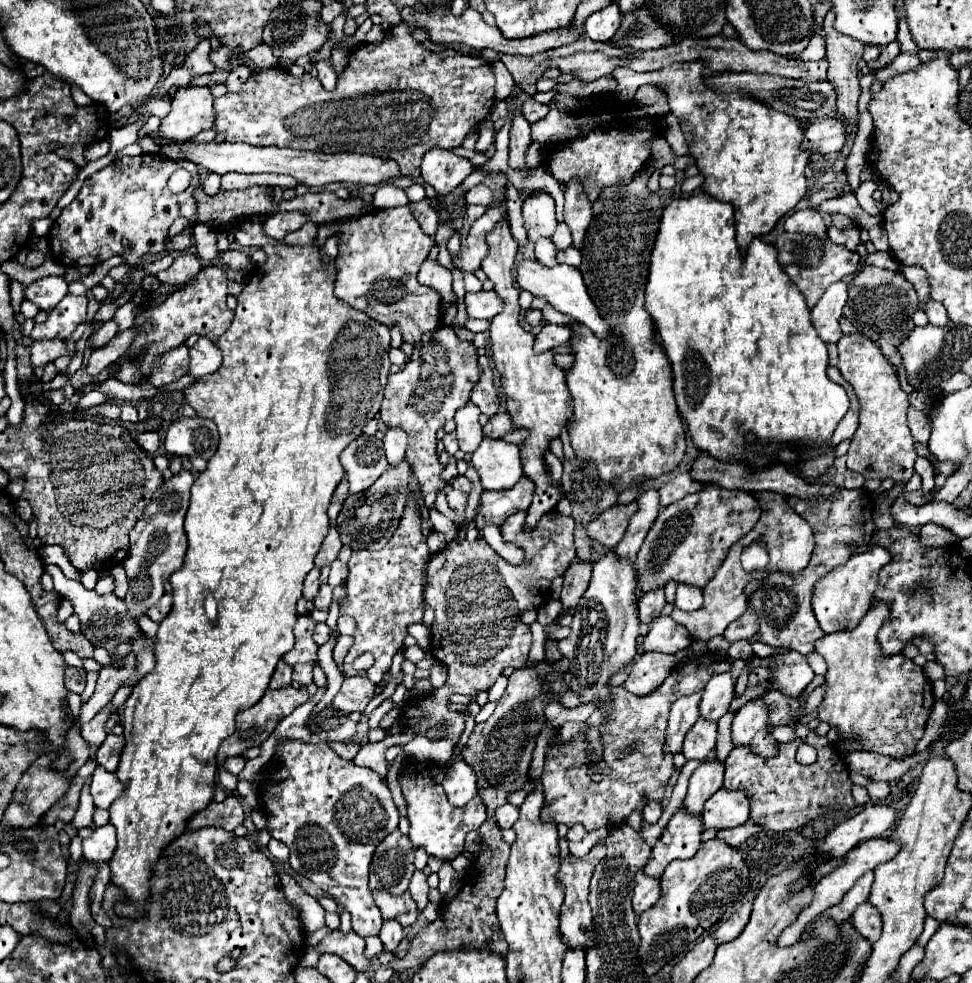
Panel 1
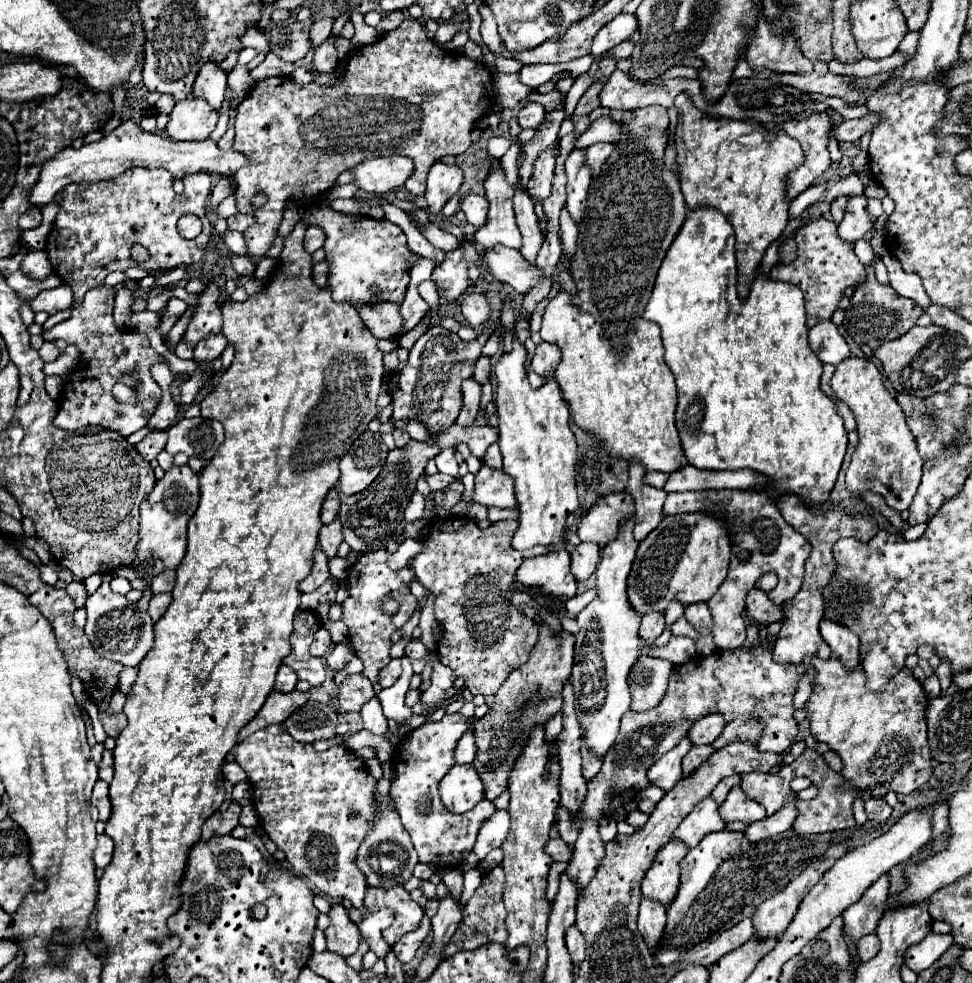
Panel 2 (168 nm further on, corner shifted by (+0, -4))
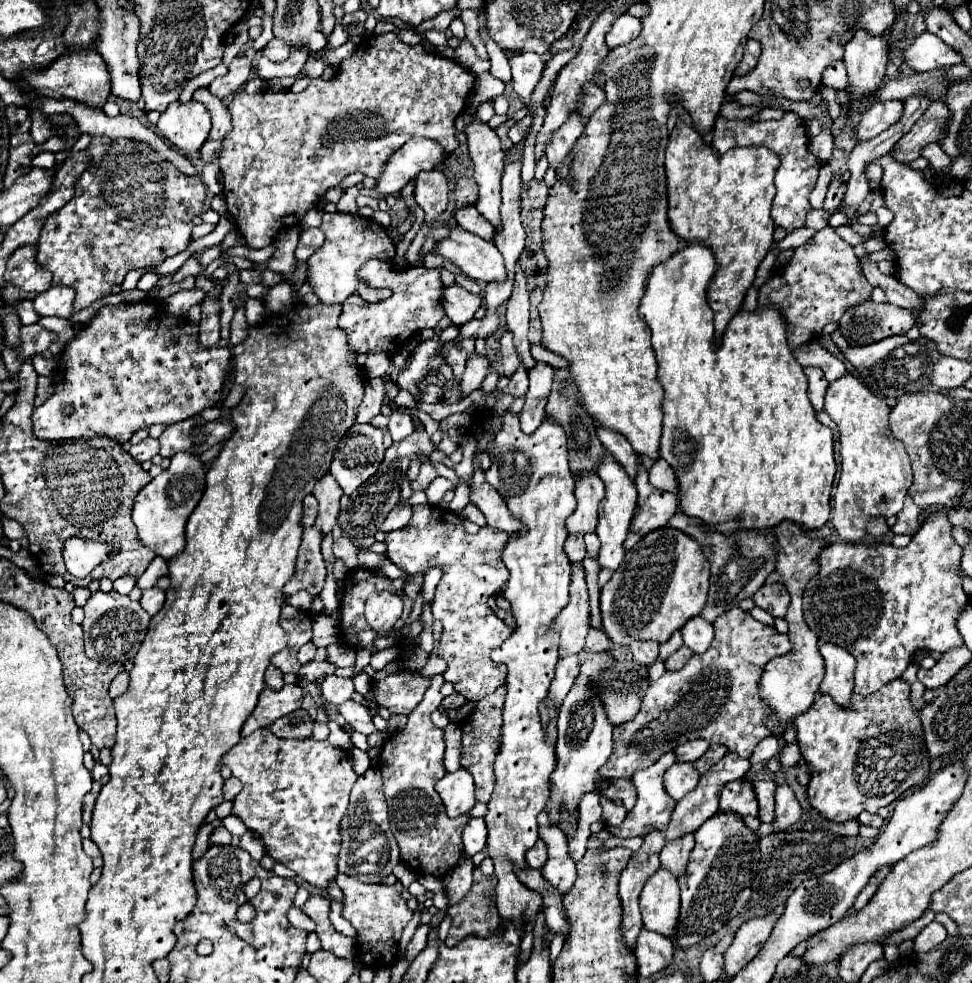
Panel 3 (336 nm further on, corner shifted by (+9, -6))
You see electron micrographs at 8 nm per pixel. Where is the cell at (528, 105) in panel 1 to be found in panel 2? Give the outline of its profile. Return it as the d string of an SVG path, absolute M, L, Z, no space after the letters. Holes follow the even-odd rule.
M527 102L527 104L519 110L517 118L519 118L519 126L521 126L521 128L537 128L537 126L545 120L545 110L543 110L543 106L537 104L537 102Z

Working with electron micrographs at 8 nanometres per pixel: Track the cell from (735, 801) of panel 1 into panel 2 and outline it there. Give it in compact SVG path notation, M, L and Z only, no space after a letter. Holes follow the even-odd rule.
M735 786L719 806L719 816L723 822L757 822L765 818L765 810L761 804L749 800L739 786Z

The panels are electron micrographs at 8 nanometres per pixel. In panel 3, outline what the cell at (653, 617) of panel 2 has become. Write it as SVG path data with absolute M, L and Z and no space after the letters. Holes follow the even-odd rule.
M632 642L630 652L640 666L652 666L658 658L658 644L656 642Z

